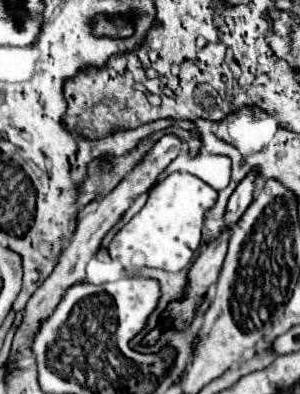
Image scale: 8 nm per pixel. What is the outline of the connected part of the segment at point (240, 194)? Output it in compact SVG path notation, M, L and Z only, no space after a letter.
M248 172L246 178L236 186L236 190L232 192L230 200L228 200L228 208L226 208L226 214L224 214L224 222L226 224L236 224L236 220L240 220L240 216L246 212L248 204L252 202L252 192L258 184L260 176L258 172Z

